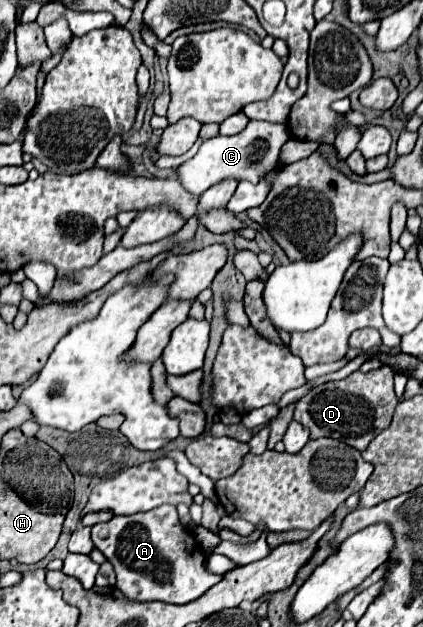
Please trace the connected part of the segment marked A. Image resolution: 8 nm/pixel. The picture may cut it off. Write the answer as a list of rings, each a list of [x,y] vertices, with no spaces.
[[[159,506],[149,512],[137,512],[129,516],[113,516],[109,522],[95,524],[91,528],[91,536],[95,546],[107,556],[107,560],[115,566],[117,572],[117,588],[125,598],[133,602],[169,602],[169,604],[187,604],[199,598],[205,590],[221,580],[219,574],[211,574],[205,570],[205,556],[201,544],[195,536],[179,524],[175,506]]]

